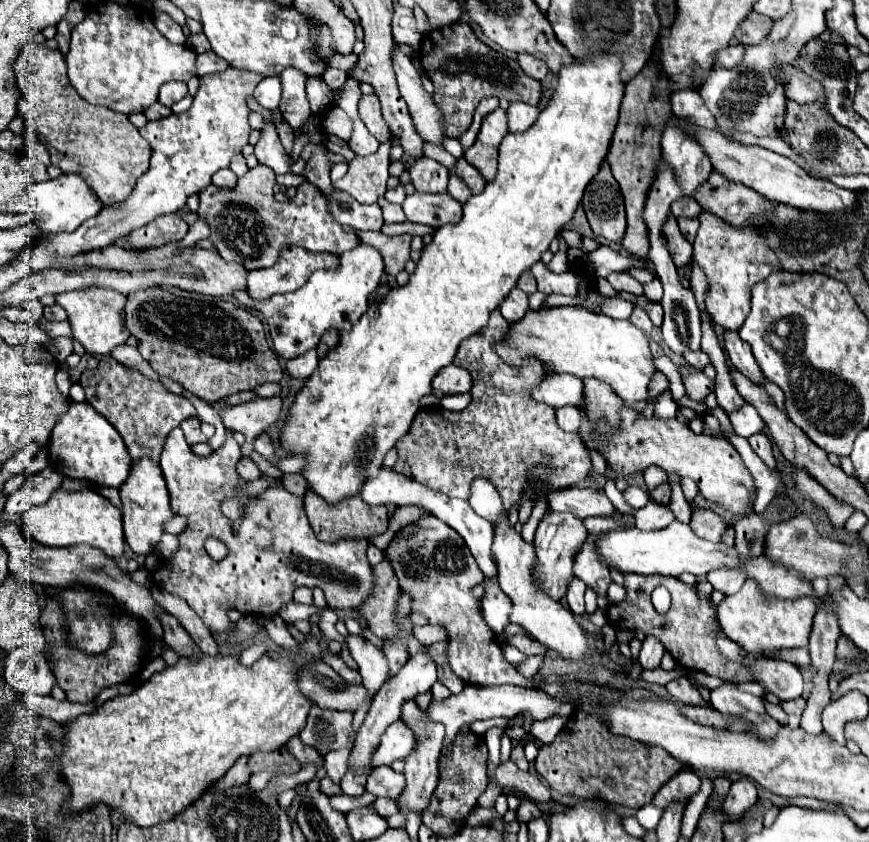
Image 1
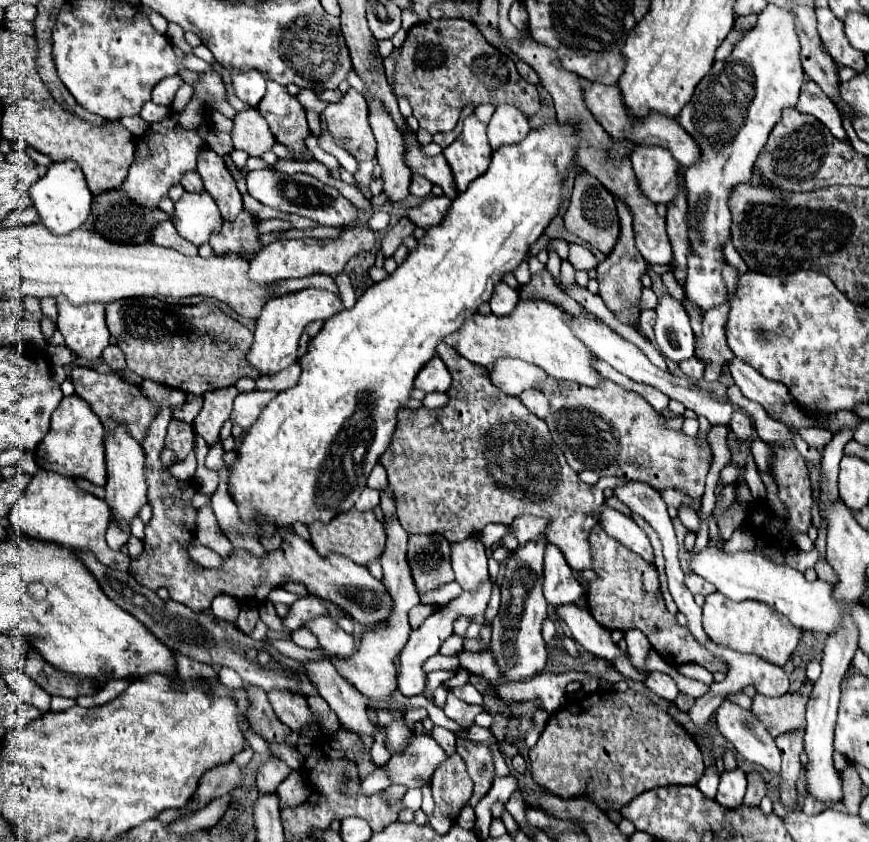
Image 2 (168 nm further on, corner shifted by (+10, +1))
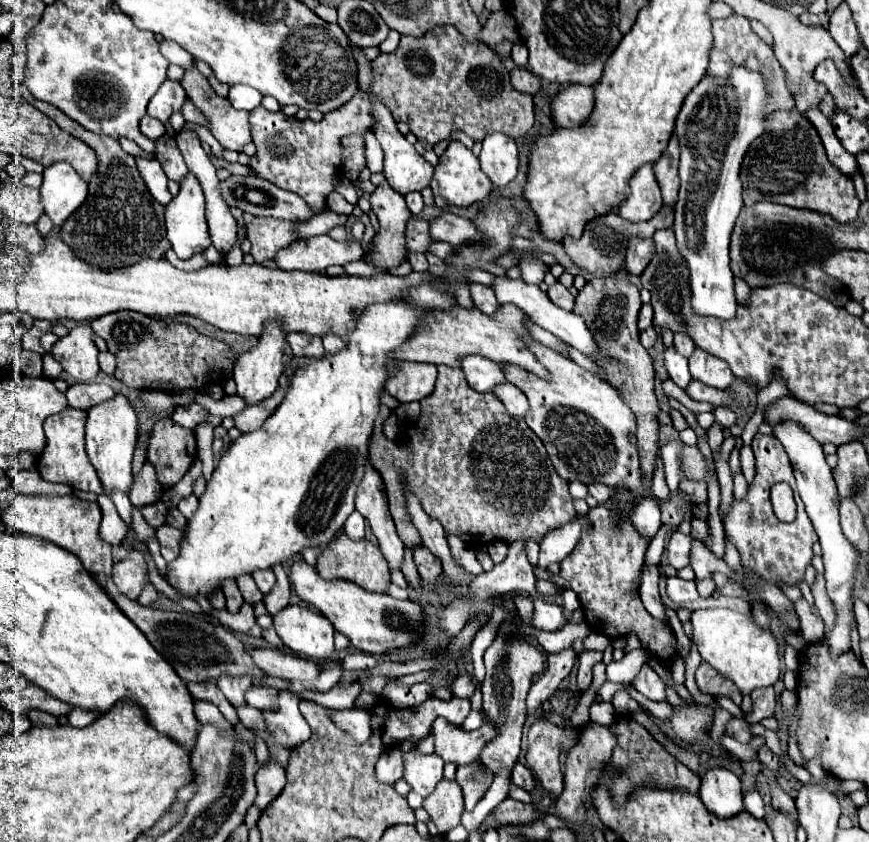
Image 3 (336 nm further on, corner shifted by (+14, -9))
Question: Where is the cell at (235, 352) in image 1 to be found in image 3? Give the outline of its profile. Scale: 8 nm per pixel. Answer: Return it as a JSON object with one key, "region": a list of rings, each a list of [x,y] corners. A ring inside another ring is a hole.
{"region":[[[117,311],[93,321],[91,329],[105,339],[107,349],[117,357],[115,377],[127,387],[171,393],[193,389],[203,393],[213,371],[219,373],[221,381],[227,379],[233,369],[231,345],[205,337],[183,323],[161,323],[135,311]]]}

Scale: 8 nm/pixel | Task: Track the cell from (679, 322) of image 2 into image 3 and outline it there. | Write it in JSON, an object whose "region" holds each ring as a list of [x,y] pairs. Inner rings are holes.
{"region":[[[675,347],[665,351],[665,367],[669,371],[669,377],[673,379],[673,383],[681,389],[685,389],[685,385],[689,385],[691,381],[691,373],[687,369],[687,359],[683,355],[679,355],[675,351]]]}

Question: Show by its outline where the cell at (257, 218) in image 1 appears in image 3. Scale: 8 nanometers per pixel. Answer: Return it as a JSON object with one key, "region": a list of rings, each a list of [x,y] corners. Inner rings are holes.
{"region":[[[167,135],[167,137],[161,137],[155,141],[155,159],[161,163],[161,167],[169,179],[181,181],[187,175],[187,165],[183,161],[173,137]]]}

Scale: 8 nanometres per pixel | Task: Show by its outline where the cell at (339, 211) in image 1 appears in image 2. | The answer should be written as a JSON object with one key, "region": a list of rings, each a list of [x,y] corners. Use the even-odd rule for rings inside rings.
{"region":[[[269,169],[249,171],[247,173],[247,189],[249,189],[249,195],[255,197],[257,201],[261,201],[263,205],[269,205],[277,211],[309,217],[317,225],[349,227],[359,219],[357,207],[349,199],[345,199],[335,187],[329,187],[329,185],[321,183],[319,179],[315,179],[311,175],[305,175],[305,173],[285,175],[285,173],[269,171]]]}

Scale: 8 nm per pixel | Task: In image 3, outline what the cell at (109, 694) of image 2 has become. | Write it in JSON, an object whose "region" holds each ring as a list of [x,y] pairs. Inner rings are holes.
{"region":[[[73,709],[73,711],[69,713],[69,725],[73,725],[73,727],[83,727],[83,725],[91,723],[95,717],[97,717],[97,713],[95,713],[95,711]]]}

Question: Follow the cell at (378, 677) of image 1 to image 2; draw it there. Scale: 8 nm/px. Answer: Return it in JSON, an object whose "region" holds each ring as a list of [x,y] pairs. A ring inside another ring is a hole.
{"region":[[[317,617],[317,619],[309,619],[305,623],[305,627],[309,627],[319,643],[321,649],[327,655],[333,657],[341,657],[341,659],[349,659],[355,653],[355,641],[351,635],[347,635],[331,617]]]}

